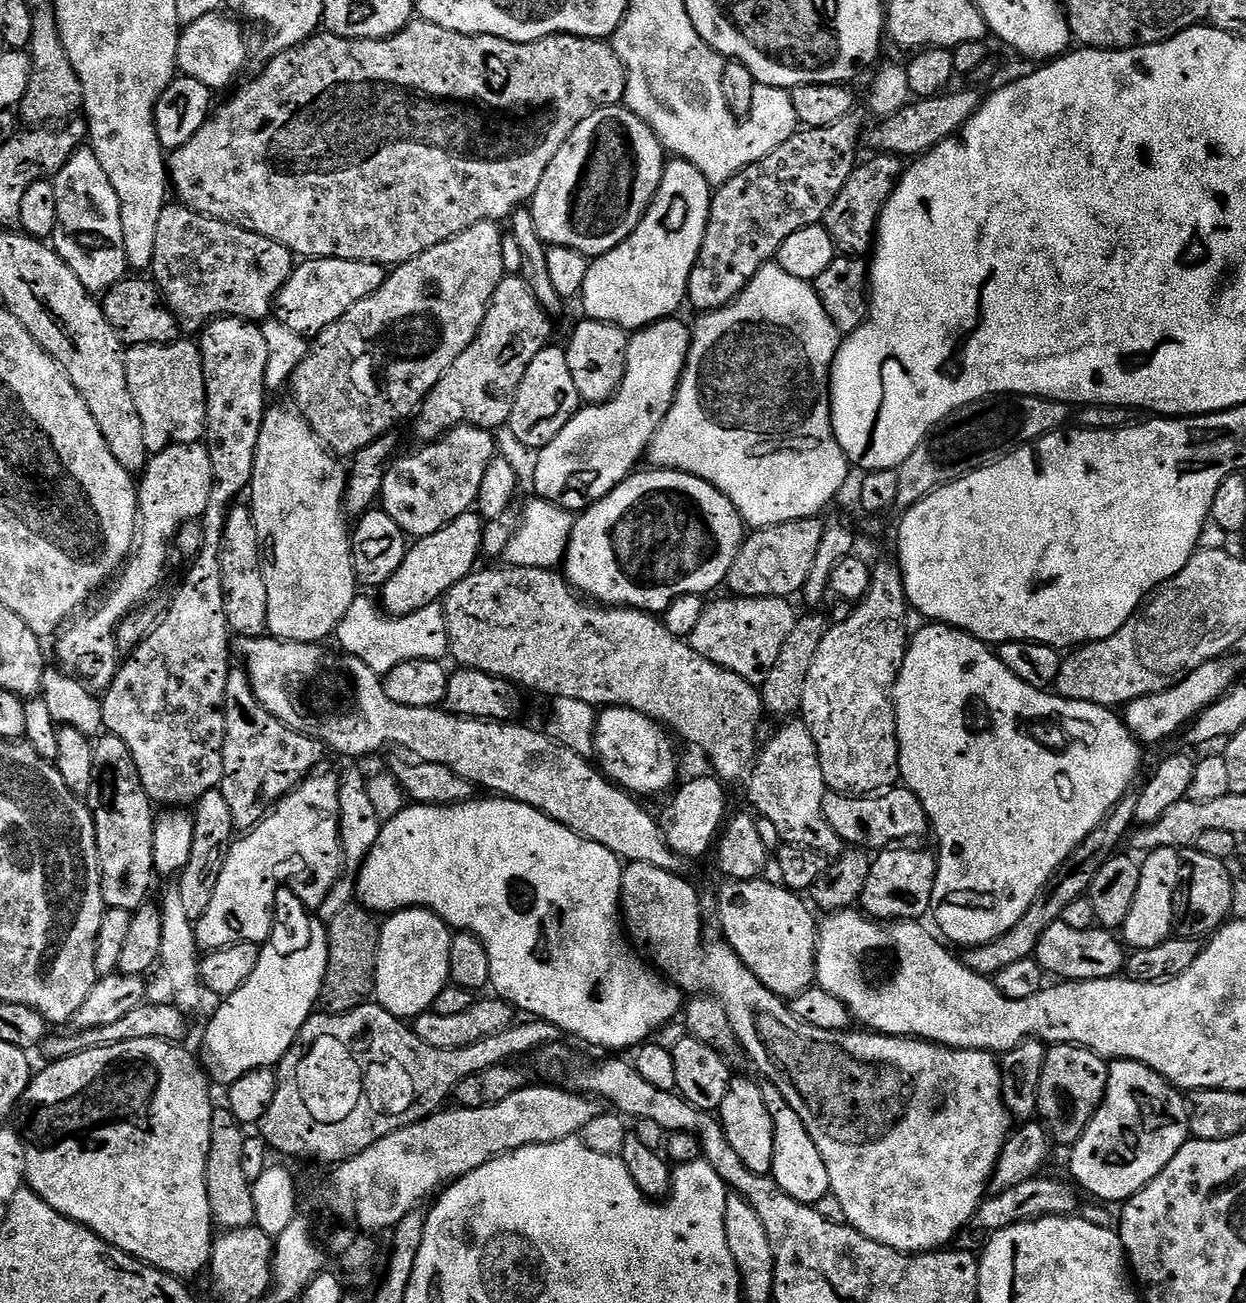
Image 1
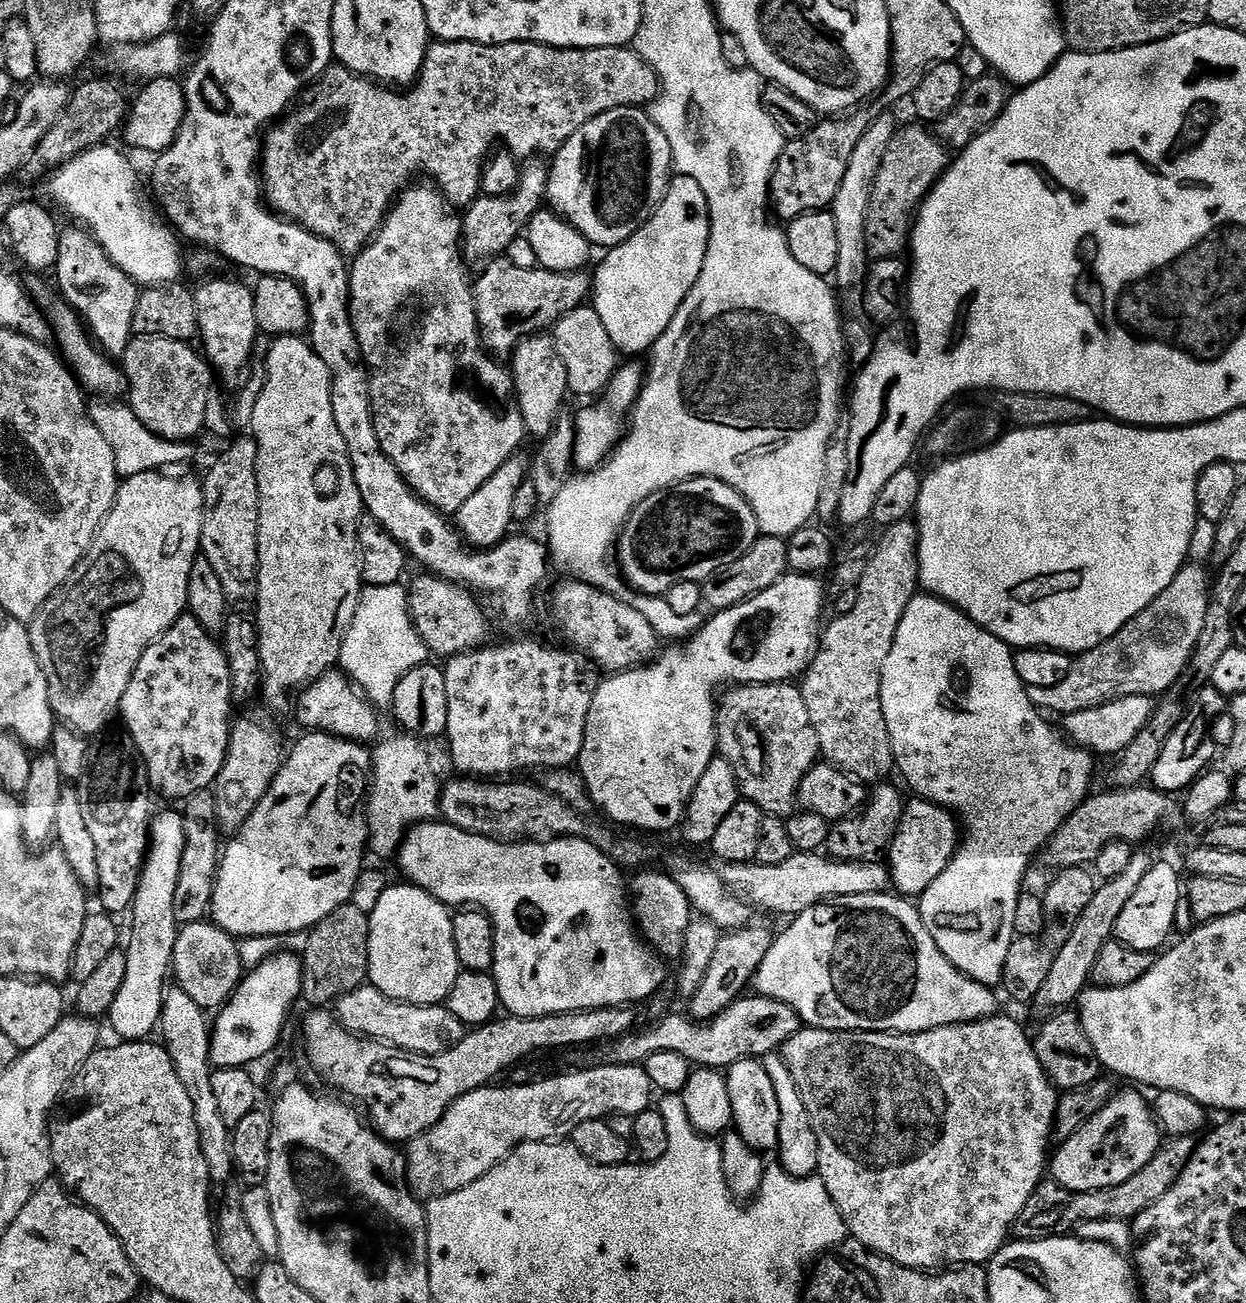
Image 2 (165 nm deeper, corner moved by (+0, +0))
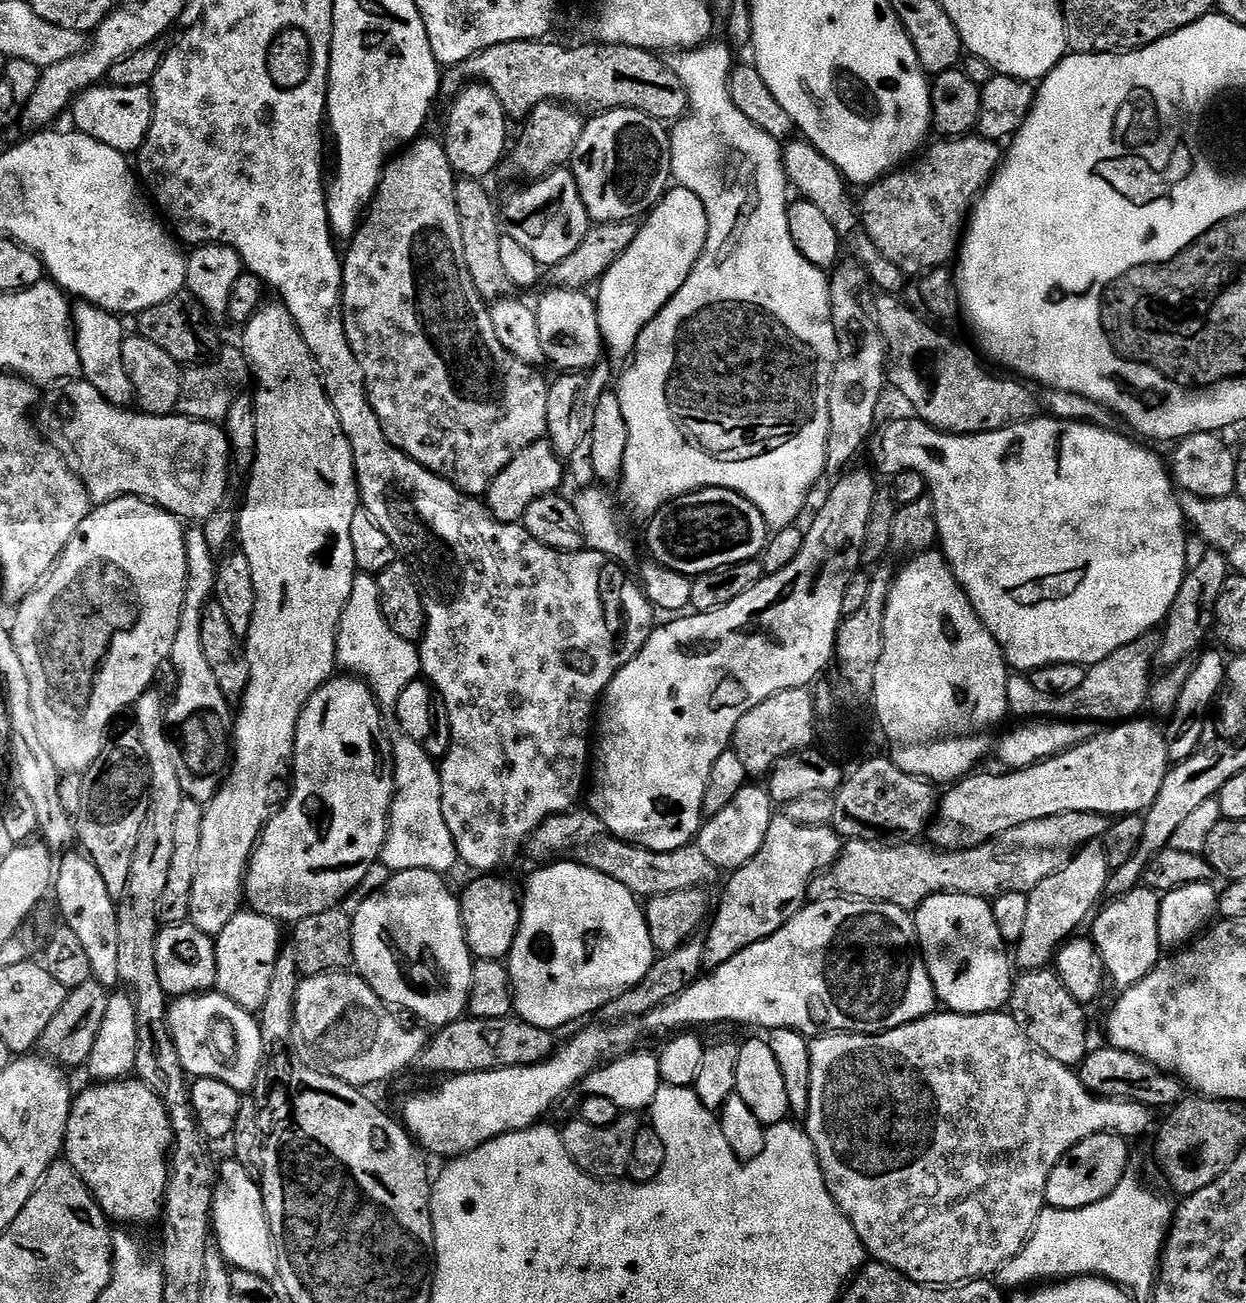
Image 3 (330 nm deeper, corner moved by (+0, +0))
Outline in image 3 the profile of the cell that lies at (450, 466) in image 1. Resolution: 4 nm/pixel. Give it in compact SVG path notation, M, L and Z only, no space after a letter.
M420 138L411 146L405 147L395 158L389 160L376 197L366 209L362 223L357 227L355 236L347 245L348 253L342 256L344 266L344 329L350 350L362 366L364 385L368 391L368 401L386 434L386 438L400 452L405 452L414 462L418 462L434 475L450 482L460 492L477 498L487 493L489 486L510 466L513 458L526 446L545 439L547 430L547 394L549 381L533 365L522 362L498 342L494 334L494 322L490 322L490 308L470 278L466 270L466 258L462 258L462 226L458 226L458 202L456 201L457 175L446 158L446 150L439 139Z

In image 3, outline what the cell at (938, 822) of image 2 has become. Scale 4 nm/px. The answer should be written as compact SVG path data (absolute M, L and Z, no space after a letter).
M1132 718L1105 727L1108 728L1105 732L1104 729L1097 731L1086 742L1029 768L1004 770L999 773L1001 776L977 771L965 776L963 780L955 781L947 789L949 792L939 797L934 819L926 833L927 839L932 839L929 840L931 847L956 852L960 848L982 846L1006 834L1006 830L1014 830L1014 826L1026 826L1026 822L1038 822L1038 818L1054 818L1058 814L1093 812L1109 818L1119 818L1147 812L1154 798L1158 798L1158 790L1162 790L1170 761L1168 741L1161 725L1159 728L1148 720L1140 719Z

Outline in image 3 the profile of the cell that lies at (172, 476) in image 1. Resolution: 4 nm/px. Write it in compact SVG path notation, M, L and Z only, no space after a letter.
M119 496L117 500L111 500L105 504L96 504L89 511L86 519L82 522L82 526L78 526L78 530L74 534L74 538L70 538L70 542L66 546L66 550L60 556L60 561L52 567L48 577L44 579L43 584L39 588L35 588L30 595L19 601L16 612L16 617L10 623L10 631L12 633L12 641L14 648L18 650L18 658L22 658L22 667L26 669L26 678L30 678L30 706L34 710L34 722L38 722L38 734L42 737L42 742L46 742L46 750L50 750L50 758L54 758L54 766L61 774L83 774L88 771L88 767L99 758L109 743L110 735L108 736L108 727L112 724L112 719L119 714L123 708L131 709L135 705L136 699L146 691L153 687L152 679L160 672L160 667L163 664L169 663L172 655L172 647L174 646L174 634L178 634L178 622L182 618L182 606L184 605L184 595L188 589L188 555L186 554L186 528L180 517L173 512L167 512L165 508L160 508L156 504L152 504L149 500L144 500L141 496Z

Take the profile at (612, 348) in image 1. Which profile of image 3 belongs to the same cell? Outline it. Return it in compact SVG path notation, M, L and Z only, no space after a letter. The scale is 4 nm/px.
M553 287L551 291L535 305L544 359L549 365L557 364L561 373L587 373L606 352L598 326L596 301L588 298L584 290Z

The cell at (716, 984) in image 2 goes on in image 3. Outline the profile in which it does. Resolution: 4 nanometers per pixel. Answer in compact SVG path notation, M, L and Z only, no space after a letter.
M782 814L773 815L762 850L758 850L746 866L729 875L732 877L720 896L720 905L717 908L715 905L714 915L707 925L708 936L703 937L705 965L709 969L722 966L722 962L730 962L734 954L782 930L782 926L786 926L786 922L809 903L812 879L840 857L841 847L841 836L827 824L798 826L798 822L790 822L790 818Z

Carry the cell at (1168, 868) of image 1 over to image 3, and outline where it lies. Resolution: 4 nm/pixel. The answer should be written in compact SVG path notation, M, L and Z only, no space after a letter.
M1137 886L1133 892L1127 892L1125 896L1109 899L1091 921L1093 924L1090 938L1102 954L1107 979L1111 983L1113 980L1118 986L1117 989L1133 988L1135 984L1142 982L1142 978L1146 978L1146 974L1150 974L1162 959L1158 938L1161 899L1161 893L1152 888Z

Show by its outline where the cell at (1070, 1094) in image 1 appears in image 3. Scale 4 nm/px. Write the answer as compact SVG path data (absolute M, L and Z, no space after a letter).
M1052 970L1038 972L1021 971L1012 981L1012 993L1006 1005L1007 1011L1018 1022L1022 1034L1042 1054L1069 1066L1079 1066L1090 1051L1088 1044L1088 1016L1085 1005L1079 1004L1062 986L1060 977Z

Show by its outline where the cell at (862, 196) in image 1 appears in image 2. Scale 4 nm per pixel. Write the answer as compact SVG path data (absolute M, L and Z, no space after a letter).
M916 122L911 123L905 128L904 125L897 127L894 138L890 138L882 170L878 170L866 218L866 242L869 253L876 260L900 258L909 251L916 213L920 211L925 198L932 193L934 185L943 178L950 163L949 149L945 148L929 129L928 132L924 129L927 127Z

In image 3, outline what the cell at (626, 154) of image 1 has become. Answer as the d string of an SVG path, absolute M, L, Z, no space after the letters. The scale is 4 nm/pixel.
M612 108L591 118L585 123L570 161L570 171L578 182L578 194L582 194L589 221L609 224L623 220L636 222L647 217L660 203L672 180L669 129L633 108Z

